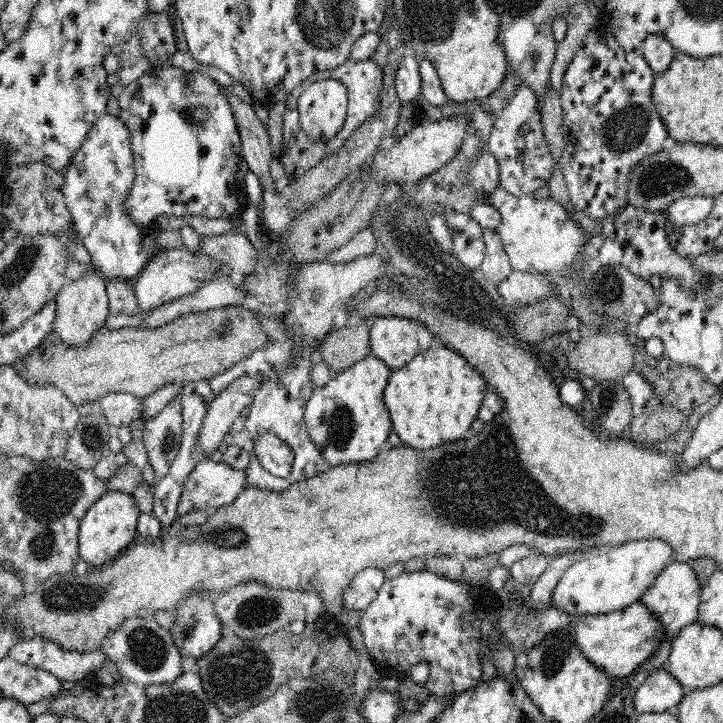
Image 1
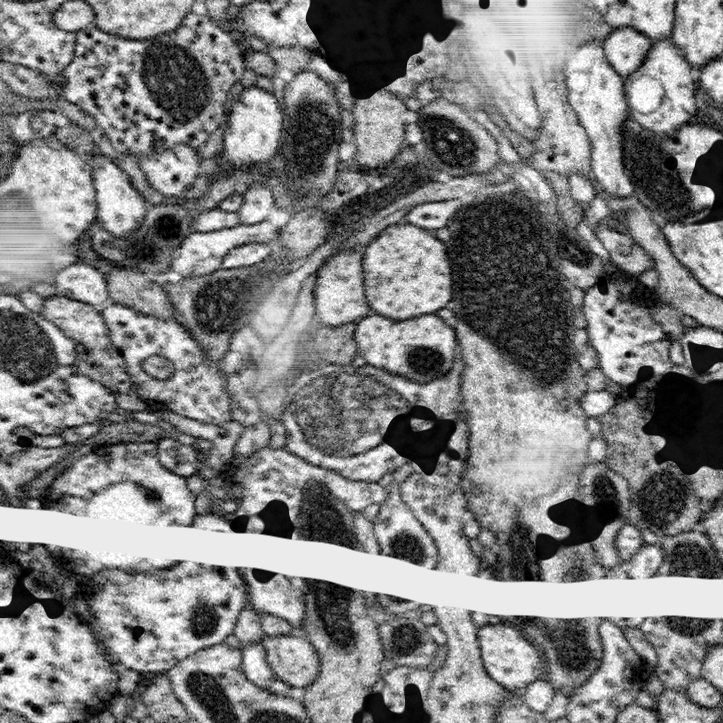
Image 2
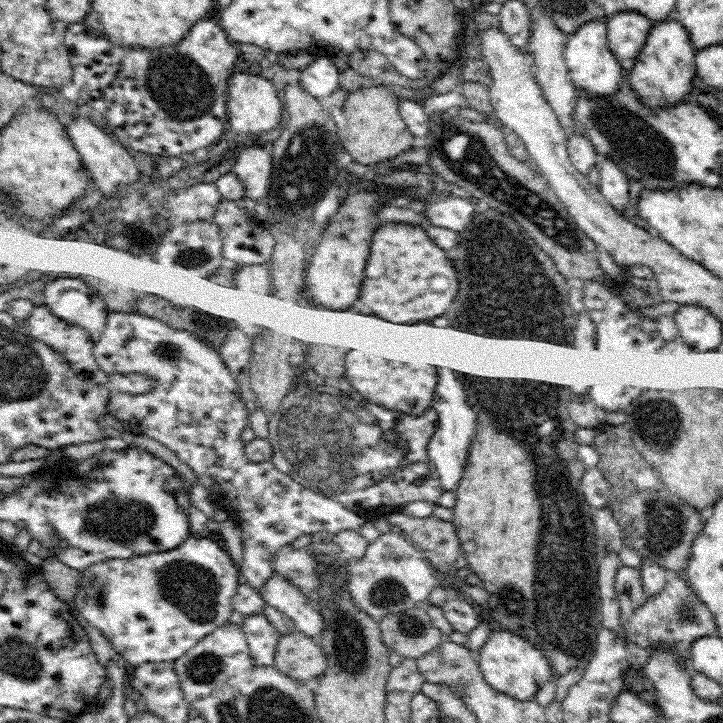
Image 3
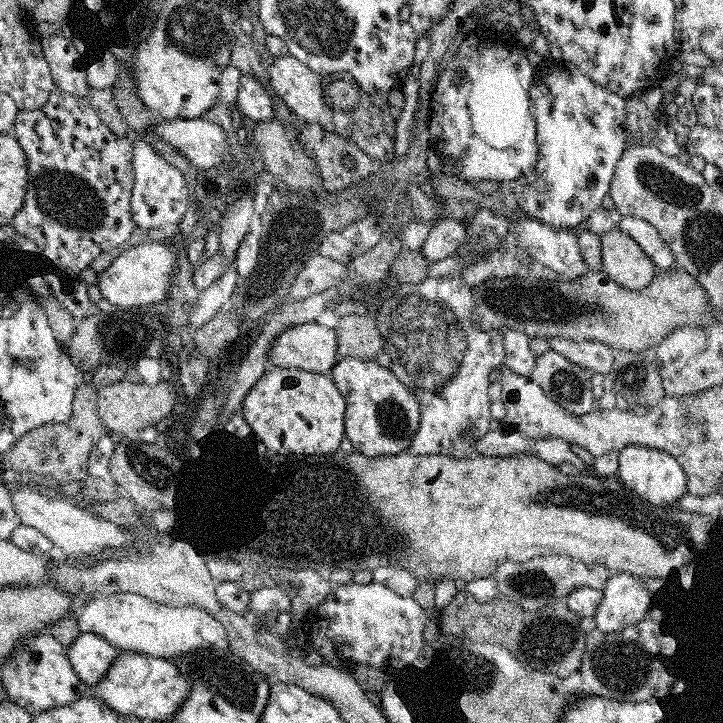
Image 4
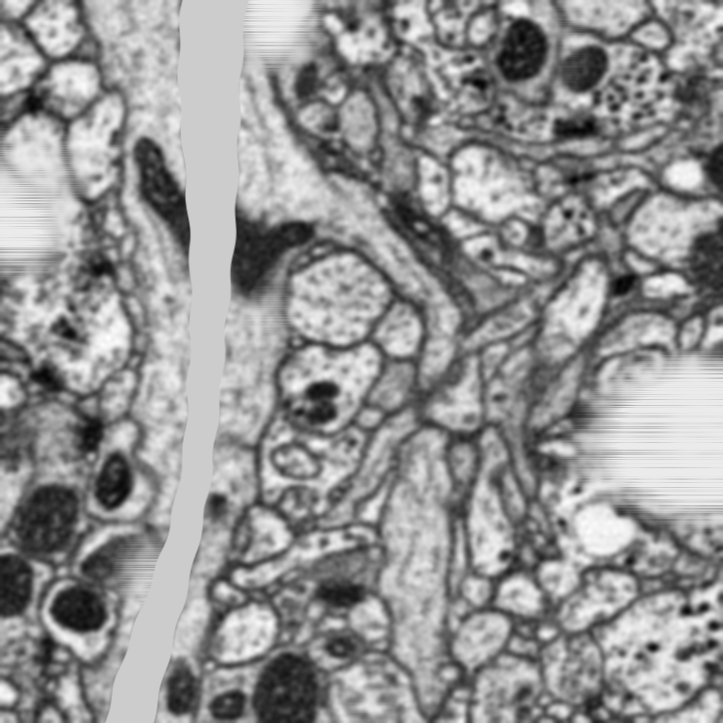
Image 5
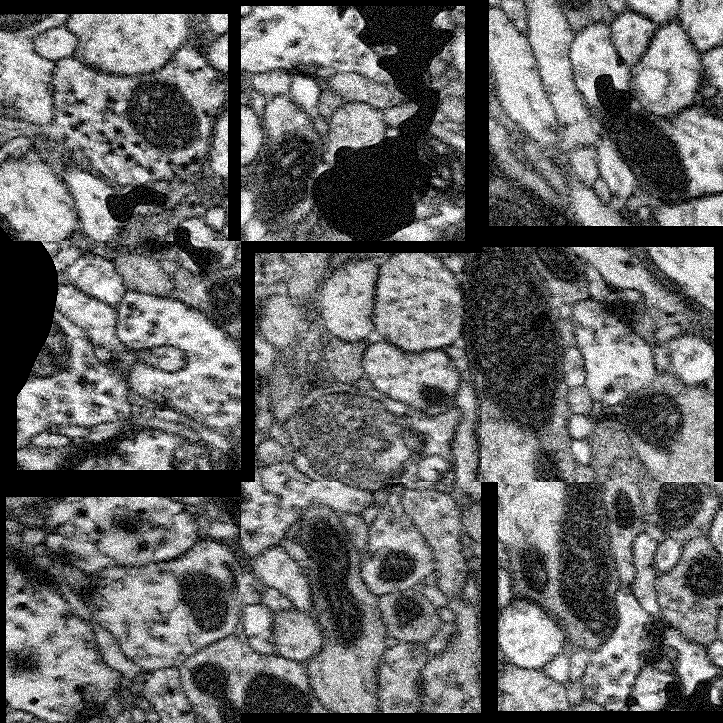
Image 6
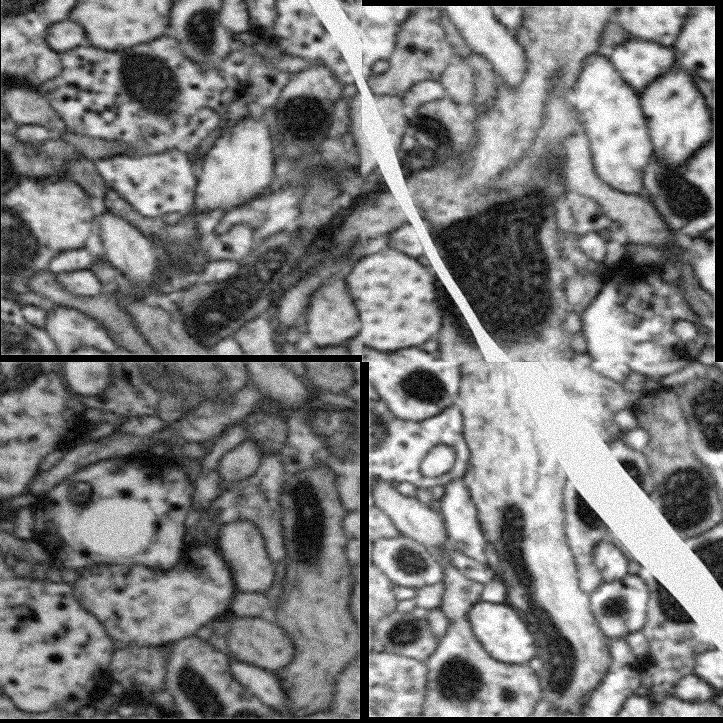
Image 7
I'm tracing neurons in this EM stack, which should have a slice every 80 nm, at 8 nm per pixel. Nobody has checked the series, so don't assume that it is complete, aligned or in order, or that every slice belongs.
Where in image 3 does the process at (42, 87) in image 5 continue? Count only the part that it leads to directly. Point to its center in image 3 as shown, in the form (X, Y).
(627, 32)

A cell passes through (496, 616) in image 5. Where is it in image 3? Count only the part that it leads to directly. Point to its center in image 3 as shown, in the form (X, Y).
(298, 654)

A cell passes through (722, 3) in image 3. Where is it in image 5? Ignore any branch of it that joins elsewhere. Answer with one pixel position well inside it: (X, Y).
(9, 62)

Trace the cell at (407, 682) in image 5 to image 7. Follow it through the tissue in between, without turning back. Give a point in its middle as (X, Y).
(386, 691)

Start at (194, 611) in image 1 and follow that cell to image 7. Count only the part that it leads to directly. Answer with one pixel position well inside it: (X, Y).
(610, 560)

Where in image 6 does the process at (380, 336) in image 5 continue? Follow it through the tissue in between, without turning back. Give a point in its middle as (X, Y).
(347, 298)

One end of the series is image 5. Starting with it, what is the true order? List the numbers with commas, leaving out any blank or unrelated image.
5, 1, 7, 4, 2, 6, 3

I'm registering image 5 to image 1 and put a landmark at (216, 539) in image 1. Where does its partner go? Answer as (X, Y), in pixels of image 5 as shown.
(216, 529)

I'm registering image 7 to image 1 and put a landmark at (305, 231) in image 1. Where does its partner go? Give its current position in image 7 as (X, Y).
(215, 402)

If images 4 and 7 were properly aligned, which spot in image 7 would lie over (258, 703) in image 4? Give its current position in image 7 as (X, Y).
(699, 217)

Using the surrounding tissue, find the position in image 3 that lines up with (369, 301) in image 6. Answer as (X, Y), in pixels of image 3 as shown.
(358, 276)

